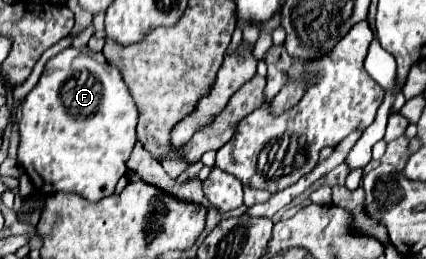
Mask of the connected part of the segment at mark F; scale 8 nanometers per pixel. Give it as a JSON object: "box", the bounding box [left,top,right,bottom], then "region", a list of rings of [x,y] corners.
{"box":[18,46,138,202],"region":[[[70,46],[46,62],[38,84],[22,102],[18,162],[34,180],[32,184],[38,194],[78,192],[86,200],[98,202],[114,194],[116,182],[126,176],[126,162],[136,144],[136,122],[138,110],[120,70],[108,64],[102,52],[92,52],[88,46]]]}

